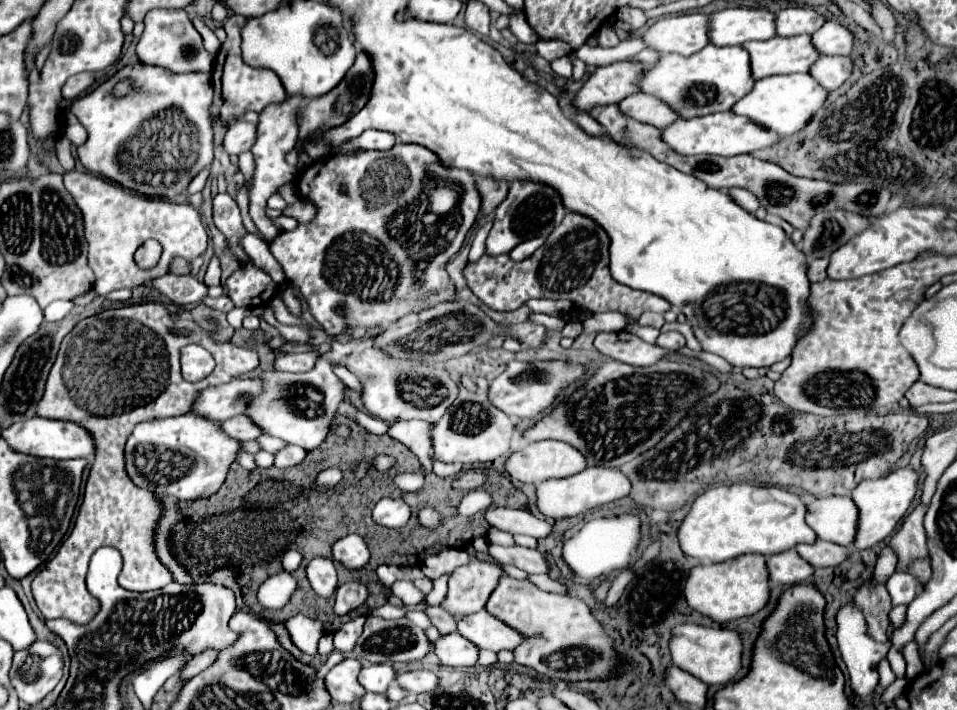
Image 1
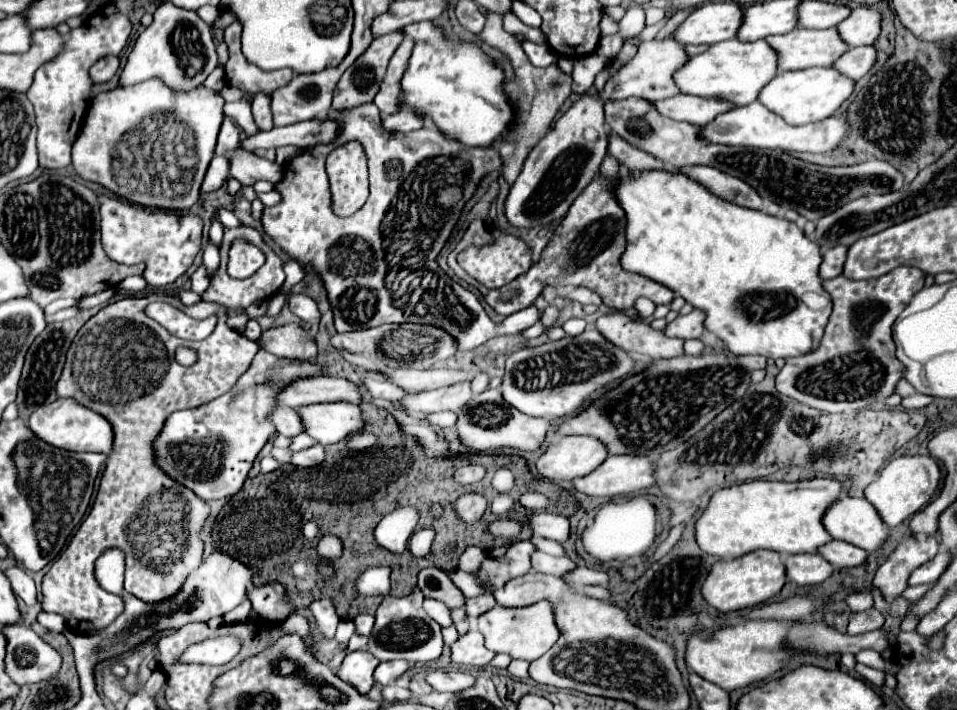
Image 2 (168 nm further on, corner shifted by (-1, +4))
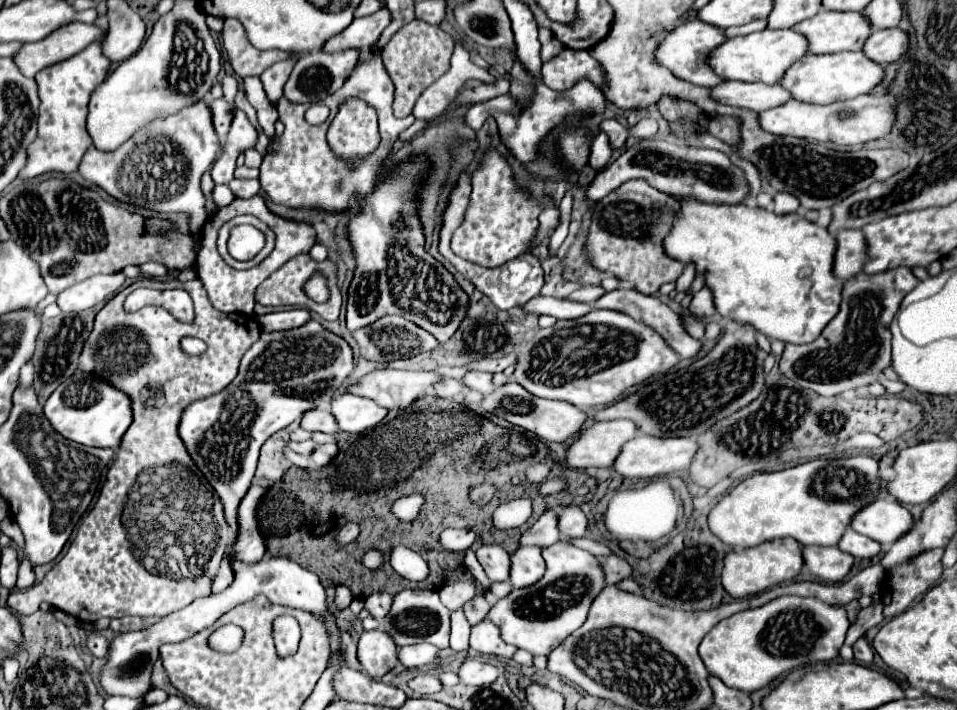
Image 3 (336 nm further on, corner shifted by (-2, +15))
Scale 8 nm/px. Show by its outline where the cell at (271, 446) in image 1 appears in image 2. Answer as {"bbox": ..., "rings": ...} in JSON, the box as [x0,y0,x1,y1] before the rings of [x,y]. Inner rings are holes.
{"bbox":[291,434,319,452],"rings":[[[301,434],[301,436],[295,436],[293,438],[293,444],[291,444],[291,450],[295,450],[295,452],[299,452],[299,450],[305,450],[305,448],[311,448],[311,446],[315,446],[315,444],[319,444],[319,442],[315,442],[311,436],[307,436],[307,434]]]}

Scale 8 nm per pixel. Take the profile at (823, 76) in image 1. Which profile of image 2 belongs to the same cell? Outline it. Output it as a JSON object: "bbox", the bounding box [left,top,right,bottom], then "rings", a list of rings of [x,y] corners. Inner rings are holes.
{"bbox":[833,46,877,80],"rings":[[[859,46],[859,48],[849,48],[833,68],[839,68],[845,76],[851,76],[853,80],[861,80],[875,64],[877,60],[877,50],[873,46]]]}

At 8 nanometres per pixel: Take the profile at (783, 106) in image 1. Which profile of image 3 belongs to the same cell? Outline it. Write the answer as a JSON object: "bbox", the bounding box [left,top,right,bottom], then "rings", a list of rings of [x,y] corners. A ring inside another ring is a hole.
{"bbox":[780,51,884,105],"rings":[[[844,51],[834,55],[804,55],[796,61],[788,73],[784,73],[780,85],[792,93],[794,99],[810,105],[828,105],[832,101],[846,101],[864,93],[870,93],[884,77],[884,67],[866,59],[860,51]]]}

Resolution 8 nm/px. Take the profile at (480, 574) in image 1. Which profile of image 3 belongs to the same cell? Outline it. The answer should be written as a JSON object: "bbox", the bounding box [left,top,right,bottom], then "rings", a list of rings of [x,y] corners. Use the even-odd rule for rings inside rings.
{"bbox":[518,511,560,547],"rings":[[[546,511],[528,531],[522,533],[518,547],[520,545],[538,545],[538,547],[548,547],[560,539],[558,527],[556,527],[556,511]]]}

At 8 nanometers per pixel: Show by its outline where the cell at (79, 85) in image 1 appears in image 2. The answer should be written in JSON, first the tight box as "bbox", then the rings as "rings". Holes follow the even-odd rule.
{"bbox":[91,56,119,82],"rings":[[[105,56],[91,68],[91,78],[95,82],[107,82],[119,68],[119,56]]]}

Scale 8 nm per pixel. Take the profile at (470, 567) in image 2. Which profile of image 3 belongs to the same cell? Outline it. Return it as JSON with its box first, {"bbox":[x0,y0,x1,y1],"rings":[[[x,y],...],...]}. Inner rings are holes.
{"bbox":[464,549,490,591],"rings":[[[468,549],[466,551],[466,555],[464,555],[464,567],[484,585],[484,589],[488,591],[488,585],[490,585],[490,581],[486,579],[486,575],[484,575],[484,571],[482,571],[482,567],[480,567],[480,563],[478,563],[478,559],[476,559],[476,555],[474,555],[474,551],[472,549]]]}

